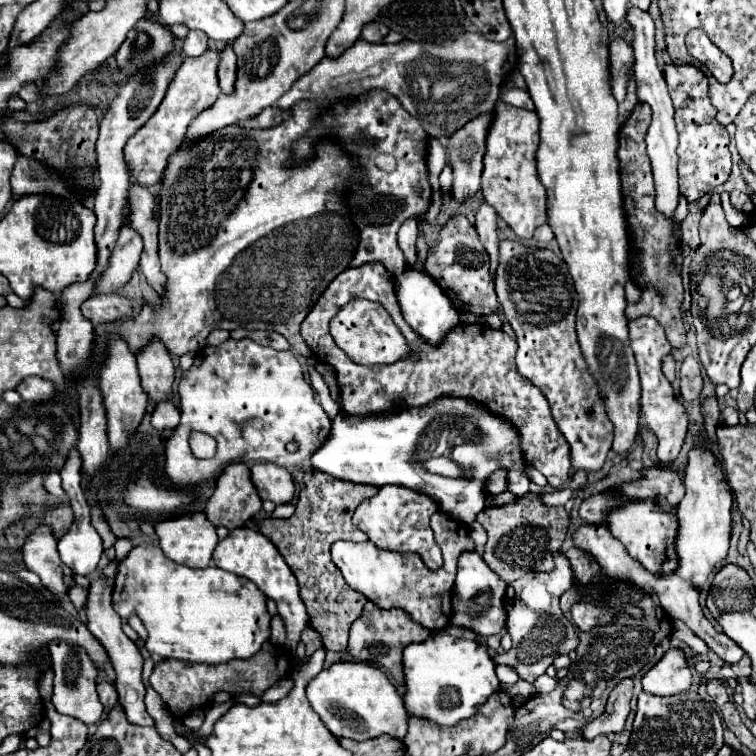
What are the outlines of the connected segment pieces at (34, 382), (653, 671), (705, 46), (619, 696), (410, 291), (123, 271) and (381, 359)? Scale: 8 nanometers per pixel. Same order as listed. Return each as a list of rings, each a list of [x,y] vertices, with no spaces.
[[[26,378],[24,382],[20,382],[20,386],[16,388],[16,392],[24,398],[24,400],[30,400],[30,402],[42,402],[42,400],[48,400],[52,398],[54,394],[54,384],[44,380],[44,378]]]
[[[670,648],[664,656],[646,672],[642,688],[654,696],[674,696],[692,686],[692,672],[688,660],[680,648]]]
[[[694,28],[688,32],[686,46],[688,46],[688,52],[698,62],[702,62],[718,82],[722,82],[722,84],[730,82],[730,78],[734,74],[732,60],[718,46],[712,44],[712,40],[708,38],[708,34],[702,28]]]
[[[624,680],[610,692],[604,714],[600,714],[582,728],[582,736],[586,740],[592,740],[600,734],[622,732],[630,712],[630,698],[632,698],[632,680]]]
[[[406,270],[396,278],[396,296],[402,308],[404,320],[412,326],[416,334],[420,334],[428,344],[440,344],[446,334],[458,324],[458,312],[448,300],[448,296],[436,286],[434,278],[428,278],[422,270]]]
[[[124,226],[120,230],[120,238],[110,256],[110,264],[100,276],[100,284],[96,290],[98,292],[118,292],[130,280],[132,272],[138,268],[140,252],[142,252],[140,236],[130,226]]]
[[[352,300],[348,302],[330,322],[330,332],[338,348],[342,348],[356,364],[372,366],[372,364],[392,364],[408,354],[408,346],[404,336],[392,322],[390,314],[378,302],[368,300]]]

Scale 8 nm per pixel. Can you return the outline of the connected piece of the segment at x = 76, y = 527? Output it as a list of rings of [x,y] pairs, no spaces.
[[[76,448],[68,454],[68,462],[66,462],[64,468],[60,470],[60,476],[62,476],[62,488],[66,490],[71,508],[74,510],[74,522],[72,522],[70,530],[58,540],[58,552],[60,552],[62,562],[64,562],[66,566],[70,566],[76,574],[88,576],[88,574],[92,574],[90,570],[96,570],[104,548],[102,548],[102,538],[100,538],[100,534],[96,532],[96,528],[94,528],[92,522],[90,522],[90,506],[88,506],[88,502],[86,502],[86,498],[84,498],[84,492],[82,492],[80,456],[78,456],[78,450],[76,450]]]

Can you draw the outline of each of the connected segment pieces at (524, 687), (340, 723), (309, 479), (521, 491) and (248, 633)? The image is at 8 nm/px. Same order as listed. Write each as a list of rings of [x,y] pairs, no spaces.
[[[518,680],[514,686],[508,686],[508,688],[506,688],[506,694],[508,694],[508,696],[514,696],[514,694],[522,694],[524,698],[532,698],[532,696],[536,694],[536,688],[534,688],[530,682]]]
[[[336,662],[308,682],[306,696],[314,712],[336,738],[346,736],[352,740],[370,740],[380,734],[390,734],[402,740],[406,736],[408,714],[402,698],[386,674],[372,664]]]
[[[314,468],[304,470],[306,488],[300,492],[296,500],[296,512],[282,520],[282,518],[266,518],[260,522],[260,532],[272,540],[272,544],[280,550],[286,564],[294,572],[300,584],[300,596],[310,616],[310,626],[322,636],[322,644],[326,650],[344,652],[348,644],[348,630],[352,622],[362,614],[364,604],[368,602],[366,596],[352,590],[346,580],[342,578],[340,570],[330,560],[330,546],[336,540],[368,540],[362,530],[352,524],[352,514],[356,506],[374,496],[378,492],[376,486],[344,482],[332,478],[324,472]]]
[[[508,472],[508,490],[516,496],[524,496],[528,492],[528,476],[524,472]]]
[[[140,544],[130,550],[130,554],[118,564],[116,584],[114,584],[114,610],[122,620],[136,614],[144,628],[148,630],[148,640],[144,648],[160,658],[176,658],[190,663],[220,664],[234,658],[252,658],[262,644],[270,638],[270,614],[266,610],[266,598],[260,590],[248,582],[220,568],[188,568],[176,564],[164,556],[160,546]]]

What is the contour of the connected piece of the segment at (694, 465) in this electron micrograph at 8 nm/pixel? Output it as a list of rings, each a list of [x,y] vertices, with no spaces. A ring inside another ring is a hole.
[[[698,444],[690,452],[690,460],[684,472],[686,494],[676,508],[678,516],[678,536],[676,536],[676,554],[678,554],[678,568],[676,574],[684,580],[690,580],[696,588],[702,588],[708,574],[726,558],[728,544],[730,544],[730,528],[732,528],[732,492],[724,480],[720,462],[716,456],[704,446]]]

